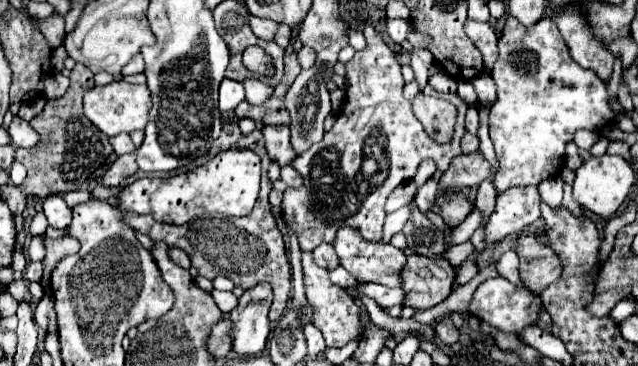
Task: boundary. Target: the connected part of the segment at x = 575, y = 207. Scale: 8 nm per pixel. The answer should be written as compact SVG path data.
M565 183L563 191L564 196L561 203L562 206L567 208L573 215L577 217L584 215L584 212L582 211L580 206L574 201L572 186Z

